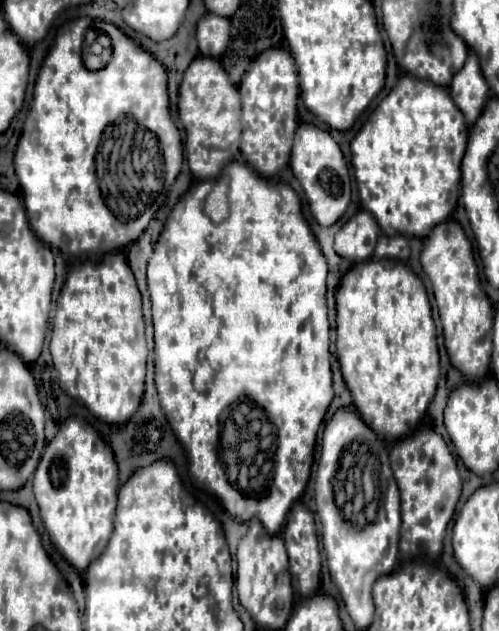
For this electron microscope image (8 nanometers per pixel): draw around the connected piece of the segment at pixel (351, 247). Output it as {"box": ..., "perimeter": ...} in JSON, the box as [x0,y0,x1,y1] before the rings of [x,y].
{"box":[334,210,380,262],"perimeter":[[[366,210],[356,212],[348,222],[340,226],[334,238],[334,248],[350,262],[362,262],[372,258],[380,226]]]}

